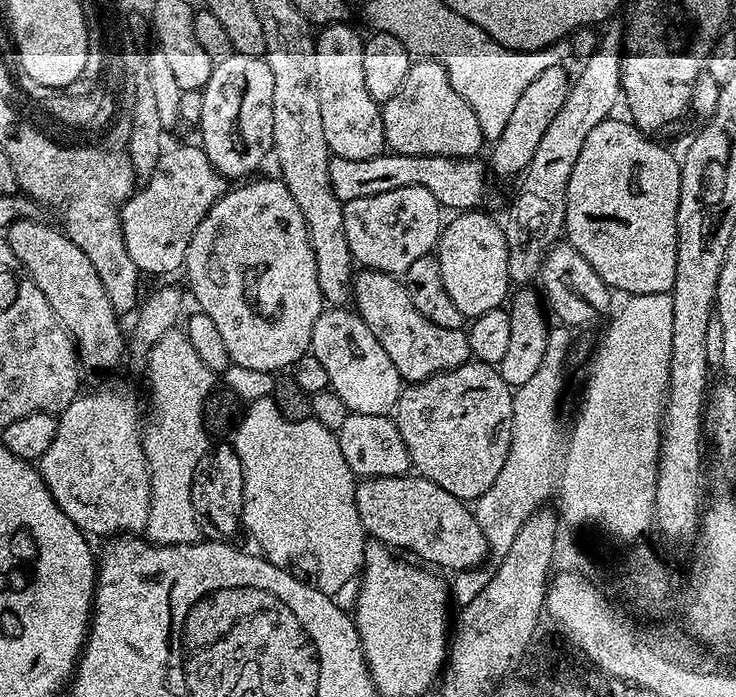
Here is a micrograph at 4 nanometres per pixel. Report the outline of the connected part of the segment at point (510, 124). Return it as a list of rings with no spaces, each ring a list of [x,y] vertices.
[[[560,64],[551,66],[542,72],[526,90],[519,95],[511,117],[507,119],[506,126],[500,137],[491,141],[492,160],[490,159],[490,172],[493,177],[513,176],[519,177],[530,166],[530,158],[534,158],[534,150],[538,150],[538,142],[542,142],[542,134],[546,134],[546,126],[554,122],[554,114],[562,110],[562,102],[566,102],[570,87],[568,68]]]

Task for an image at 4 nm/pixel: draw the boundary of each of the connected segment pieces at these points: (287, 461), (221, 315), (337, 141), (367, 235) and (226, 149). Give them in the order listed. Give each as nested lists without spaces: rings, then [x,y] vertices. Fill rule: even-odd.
[[[256,400],[252,405],[243,409],[240,423],[234,429],[234,447],[238,458],[241,460],[242,478],[244,479],[244,505],[242,506],[241,518],[242,528],[245,532],[256,539],[256,544],[261,553],[273,564],[281,566],[291,565],[291,560],[300,560],[303,556],[309,556],[316,563],[315,587],[321,592],[335,594],[345,583],[351,579],[359,577],[364,567],[364,549],[366,547],[366,533],[362,526],[362,518],[358,518],[358,506],[356,505],[357,477],[352,475],[350,466],[346,458],[342,458],[342,446],[340,445],[337,433],[332,432],[326,426],[322,426],[316,420],[305,418],[305,420],[287,420],[280,413],[280,408],[272,400]]]
[[[273,178],[273,180],[256,180],[253,179],[251,182],[241,183],[239,186],[241,188],[236,188],[233,190],[225,191],[223,198],[212,207],[206,214],[206,218],[202,218],[202,222],[198,226],[198,230],[194,230],[194,234],[190,238],[190,246],[186,250],[186,258],[184,259],[184,267],[182,269],[183,275],[188,275],[188,288],[187,291],[190,293],[192,291],[192,296],[196,299],[195,307],[199,311],[210,314],[210,319],[216,323],[219,332],[222,334],[223,340],[226,342],[226,350],[230,350],[230,358],[232,359],[232,364],[235,367],[245,368],[248,372],[276,372],[279,368],[284,368],[284,370],[291,369],[292,365],[298,362],[298,358],[309,355],[312,346],[312,335],[314,334],[314,322],[318,322],[318,314],[323,312],[326,307],[326,301],[322,290],[318,286],[318,266],[314,262],[314,250],[310,246],[310,234],[308,233],[308,227],[306,226],[306,218],[302,218],[302,210],[298,210],[298,202],[294,202],[294,198],[290,194],[290,190],[284,185],[284,181],[279,178]]]
[[[351,23],[343,24],[325,24],[319,29],[316,36],[316,60],[318,65],[318,103],[322,105],[322,130],[326,134],[326,142],[328,150],[332,156],[341,156],[342,158],[374,158],[385,151],[386,145],[384,142],[384,127],[382,126],[382,114],[380,113],[382,104],[381,101],[370,98],[370,90],[366,90],[366,74],[362,70],[362,50],[364,49],[365,37],[359,36],[354,29],[351,28]]]
[[[406,186],[402,190],[390,190],[370,198],[354,198],[344,209],[344,229],[348,235],[348,245],[353,261],[375,272],[402,274],[417,258],[429,255],[437,247],[442,231],[442,209],[440,204],[423,186]]]
[[[233,52],[230,58],[222,58],[213,63],[210,82],[206,82],[206,86],[202,89],[202,118],[198,131],[200,131],[199,147],[204,149],[212,165],[229,181],[251,177],[253,175],[251,172],[267,156],[269,159],[274,142],[274,74],[270,74],[270,66],[263,56]]]

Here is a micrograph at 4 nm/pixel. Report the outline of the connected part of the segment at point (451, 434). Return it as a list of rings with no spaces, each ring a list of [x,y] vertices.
[[[475,358],[468,360],[454,370],[435,372],[430,378],[409,383],[407,387],[401,391],[400,397],[398,398],[394,409],[394,419],[398,430],[402,434],[402,440],[406,442],[406,448],[412,459],[412,468],[415,469],[419,475],[425,476],[430,482],[442,486],[442,490],[450,490],[450,494],[454,494],[454,498],[465,502],[479,501],[480,496],[486,494],[486,490],[490,490],[490,486],[494,486],[494,478],[498,478],[498,474],[502,474],[502,466],[506,462],[506,454],[512,445],[512,419],[514,418],[512,393],[513,389],[509,388],[506,381],[500,377],[499,371],[497,371],[493,365],[483,364],[482,361]]]

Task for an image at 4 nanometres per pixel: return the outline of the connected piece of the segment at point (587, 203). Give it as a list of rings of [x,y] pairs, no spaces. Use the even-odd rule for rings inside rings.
[[[609,118],[598,122],[598,126],[594,126],[594,130],[590,130],[590,134],[586,134],[586,142],[582,142],[582,154],[578,154],[578,162],[574,162],[574,170],[570,170],[570,182],[566,186],[566,218],[564,219],[563,235],[566,237],[567,243],[574,246],[574,250],[578,250],[578,254],[582,254],[582,258],[586,258],[586,262],[590,262],[590,266],[594,266],[594,270],[602,278],[602,282],[607,284],[609,289],[615,290],[616,288],[623,294],[628,296],[637,296],[638,294],[660,294],[662,292],[671,293],[674,286],[674,278],[676,277],[676,267],[678,266],[678,198],[680,197],[680,160],[668,148],[663,148],[659,144],[659,139],[653,138],[649,133],[640,131],[635,124],[629,122],[627,119],[616,120],[617,118]]]

